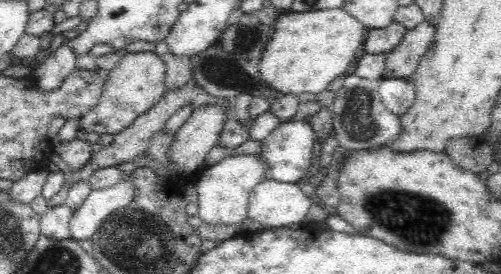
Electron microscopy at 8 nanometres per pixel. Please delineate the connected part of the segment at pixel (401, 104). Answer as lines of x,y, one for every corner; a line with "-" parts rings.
381,79
378,87
384,107
398,118
414,105
415,88
411,81
404,79

